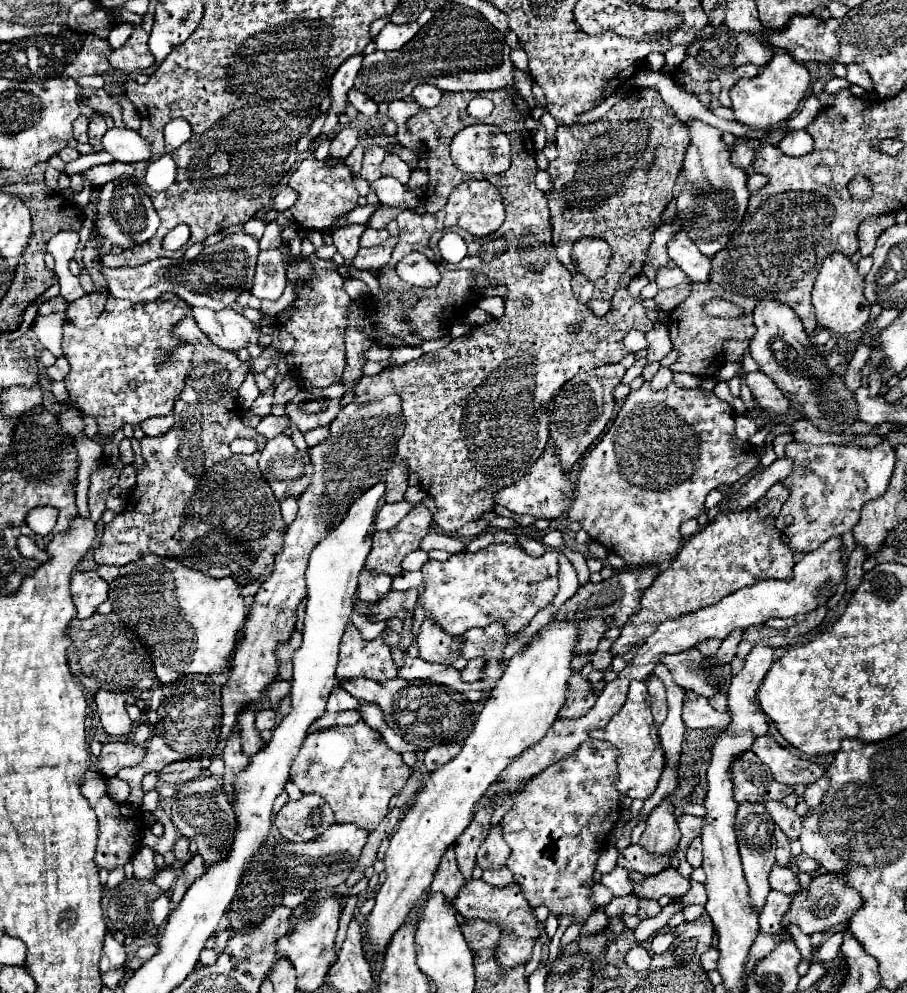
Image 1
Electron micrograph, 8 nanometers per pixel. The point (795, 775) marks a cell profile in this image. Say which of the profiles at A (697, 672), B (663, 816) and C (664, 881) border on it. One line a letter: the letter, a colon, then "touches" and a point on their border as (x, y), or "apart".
A: apart
B: apart
C: apart

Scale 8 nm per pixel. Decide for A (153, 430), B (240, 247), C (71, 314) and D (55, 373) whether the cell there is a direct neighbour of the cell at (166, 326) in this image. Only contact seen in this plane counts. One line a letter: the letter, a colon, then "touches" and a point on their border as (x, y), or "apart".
A: touches (156, 416)
B: touches (153, 299)
C: touches (95, 319)
D: touches (69, 366)

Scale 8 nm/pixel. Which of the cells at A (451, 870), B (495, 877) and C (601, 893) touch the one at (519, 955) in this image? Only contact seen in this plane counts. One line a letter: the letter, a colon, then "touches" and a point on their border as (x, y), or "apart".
A: touches (459, 892)
B: touches (494, 886)
C: apart

